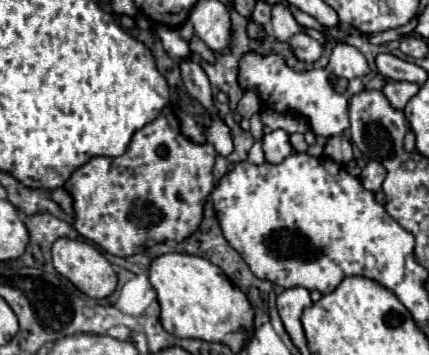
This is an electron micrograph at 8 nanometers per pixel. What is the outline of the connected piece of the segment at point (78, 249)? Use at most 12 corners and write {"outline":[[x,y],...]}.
{"outline":[[58,239],[52,261],[84,295],[104,299],[118,277],[90,243]]}

